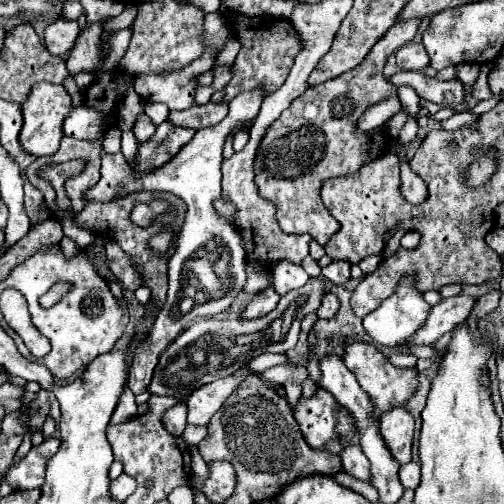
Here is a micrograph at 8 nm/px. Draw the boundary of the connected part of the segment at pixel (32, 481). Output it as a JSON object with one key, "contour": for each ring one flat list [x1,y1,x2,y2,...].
{"contour":[[46,438,38,448,32,448,18,466,12,466,8,470,6,482,12,484,16,490,28,490,28,488,42,486,46,464,58,452,58,446,60,446,60,440]]}

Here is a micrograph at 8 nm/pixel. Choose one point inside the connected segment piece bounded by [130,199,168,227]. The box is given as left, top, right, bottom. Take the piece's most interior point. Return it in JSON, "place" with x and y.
{"place":[142,215]}

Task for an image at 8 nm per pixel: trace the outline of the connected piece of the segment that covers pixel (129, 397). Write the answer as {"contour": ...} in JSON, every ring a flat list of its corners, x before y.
{"contour":[[124,384,124,388,122,388,122,394,120,394,120,398,118,398,118,406,116,406,114,414,112,414,112,420,110,420,110,424,128,422,128,420,132,420,136,414,138,414,138,412,136,412,134,394,132,394,132,390,130,390,130,388]]}

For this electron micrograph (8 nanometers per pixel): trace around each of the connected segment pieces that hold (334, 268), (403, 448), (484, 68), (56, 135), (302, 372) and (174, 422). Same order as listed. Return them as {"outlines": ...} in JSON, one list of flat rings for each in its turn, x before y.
{"outlines":[[[346,260,330,262,326,268,322,268,322,276,328,278,332,284,346,284,350,280,350,264]],[[394,408,380,418,380,436,388,444,388,450,394,452,398,464,410,462,414,418,406,408]],[[480,64,480,76,478,76,476,84,474,84,472,90,470,90,470,94,472,94,476,100,488,100,488,98,492,98,492,90,488,88,488,76,486,76,486,72,490,70,490,66,492,66,492,64]],[[50,82,36,84,32,88,30,98,22,104,22,112,24,112,24,124,20,130,22,148,34,156,52,156,60,148,60,140,64,136,62,122,70,110,72,110,72,100,70,94,64,90,64,86,50,84]],[[284,364,284,366,272,366,260,374,262,380,278,384,286,382,290,378,296,378,296,382,302,382,308,376,308,370,304,366,294,366,294,364]],[[180,402,178,406,174,406,172,410,168,410,164,414,164,426,170,434,176,434,176,436,182,436,184,428,186,428,186,408,184,408,184,402]]]}

